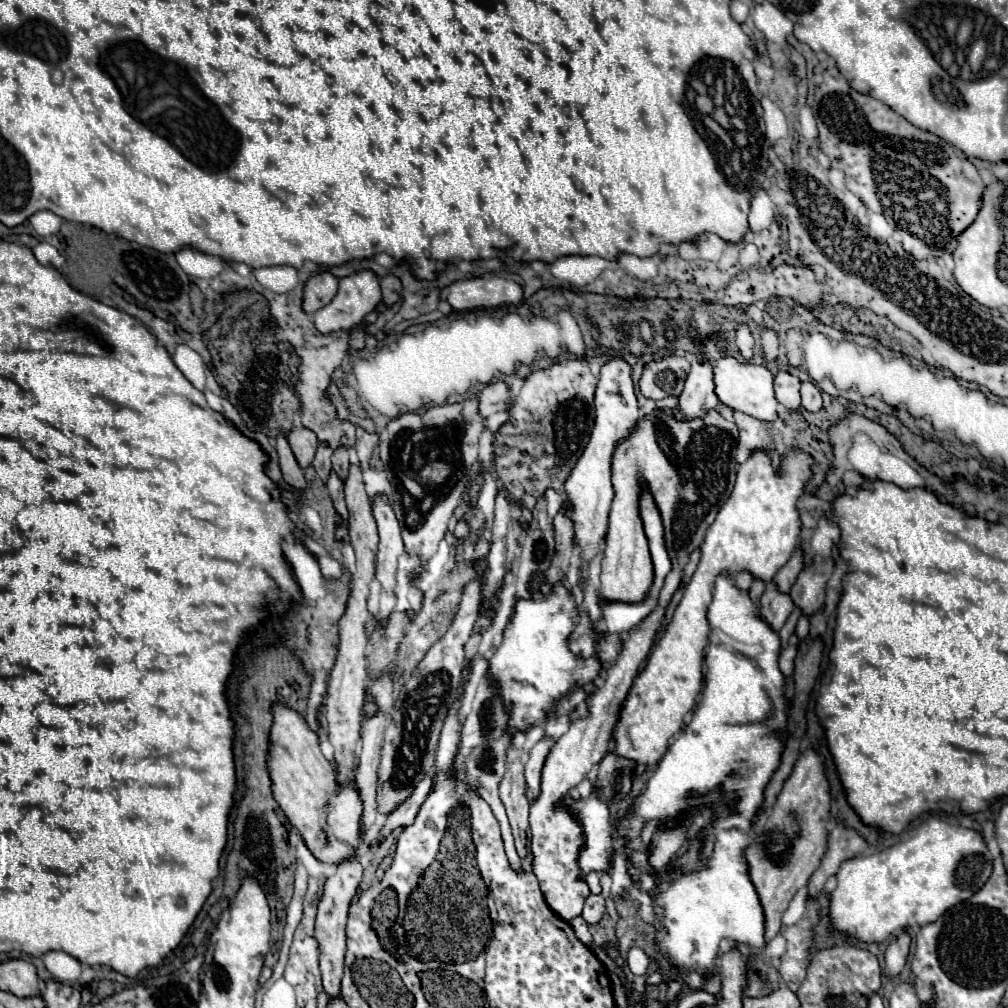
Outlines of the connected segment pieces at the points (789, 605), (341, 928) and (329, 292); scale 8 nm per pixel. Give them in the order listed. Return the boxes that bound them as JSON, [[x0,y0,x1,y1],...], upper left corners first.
[[758,582,794,630],[314,856,362,996],[304,272,338,314]]

